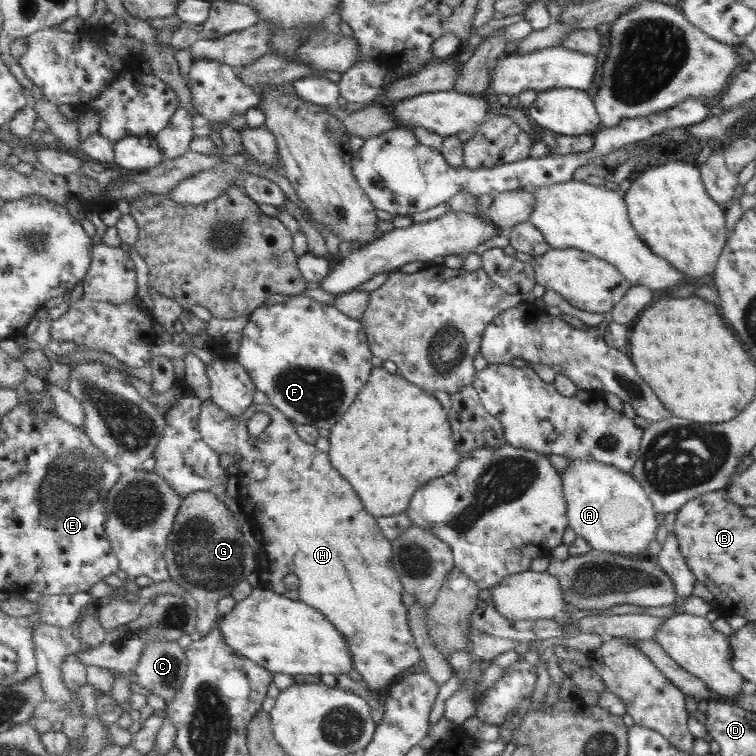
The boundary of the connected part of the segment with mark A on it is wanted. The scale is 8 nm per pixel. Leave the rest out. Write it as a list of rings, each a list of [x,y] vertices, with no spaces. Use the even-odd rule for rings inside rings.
[[[570,459],[570,465],[560,474],[568,506],[567,525],[575,531],[576,536],[586,539],[594,550],[632,557],[648,556],[649,544],[656,538],[659,524],[648,494],[630,473],[595,460]]]

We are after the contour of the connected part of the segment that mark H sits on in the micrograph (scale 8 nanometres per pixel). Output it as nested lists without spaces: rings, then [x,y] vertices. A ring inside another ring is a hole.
[[[211,399],[205,400],[202,402],[198,427],[204,442],[208,442],[219,454],[229,454],[236,460],[233,470],[240,479],[239,498],[242,510],[252,524],[260,544],[260,586],[307,602],[326,614],[349,639],[357,671],[362,674],[374,695],[392,687],[396,683],[396,676],[402,676],[418,666],[424,660],[424,655],[417,645],[417,638],[410,624],[411,611],[404,604],[405,583],[394,566],[394,540],[384,534],[378,518],[366,510],[354,486],[332,466],[330,454],[306,442],[293,419],[271,402],[254,403],[244,414],[234,416],[222,410]],[[256,412],[268,413],[272,422],[261,436],[252,437],[248,422]],[[292,572],[301,580],[297,590],[287,590],[284,584],[284,578]]]

